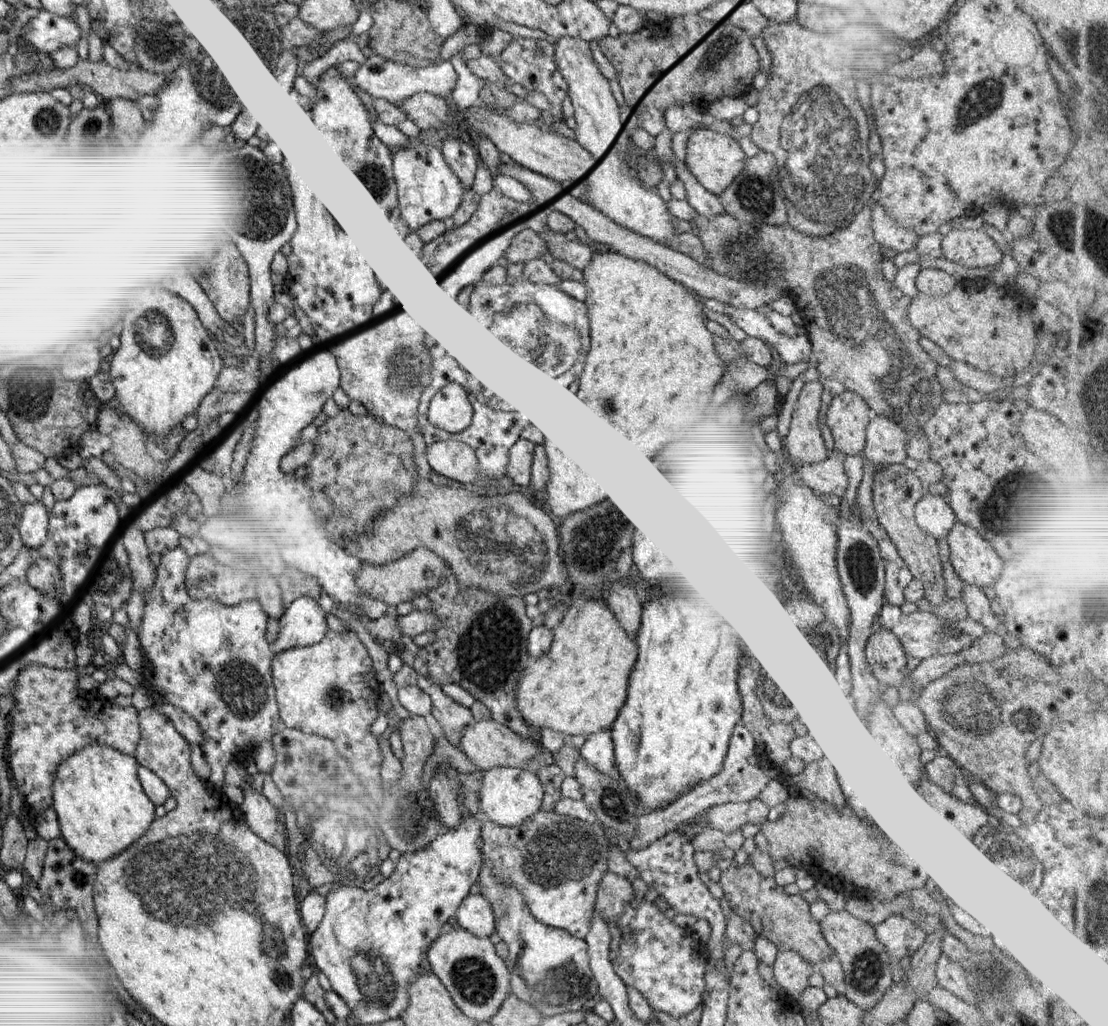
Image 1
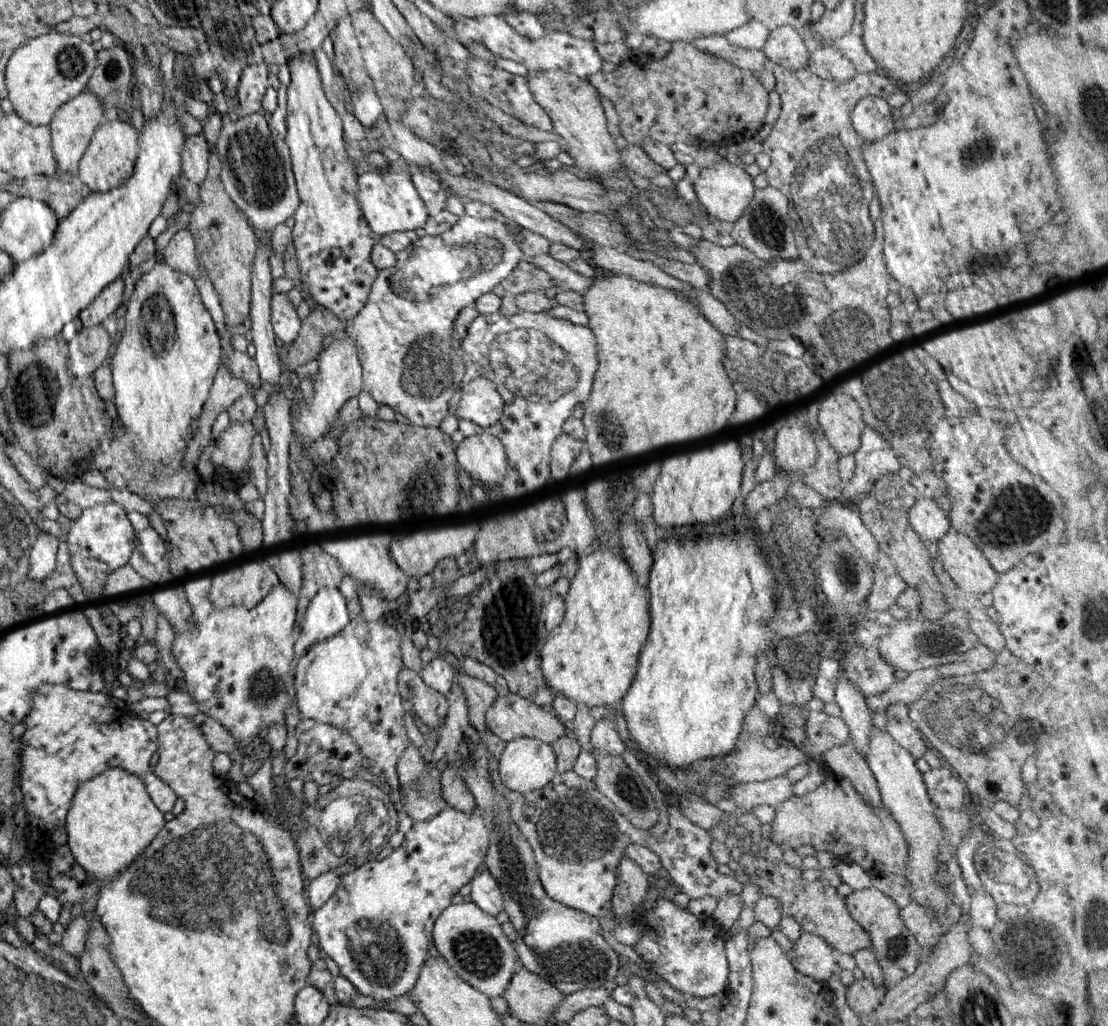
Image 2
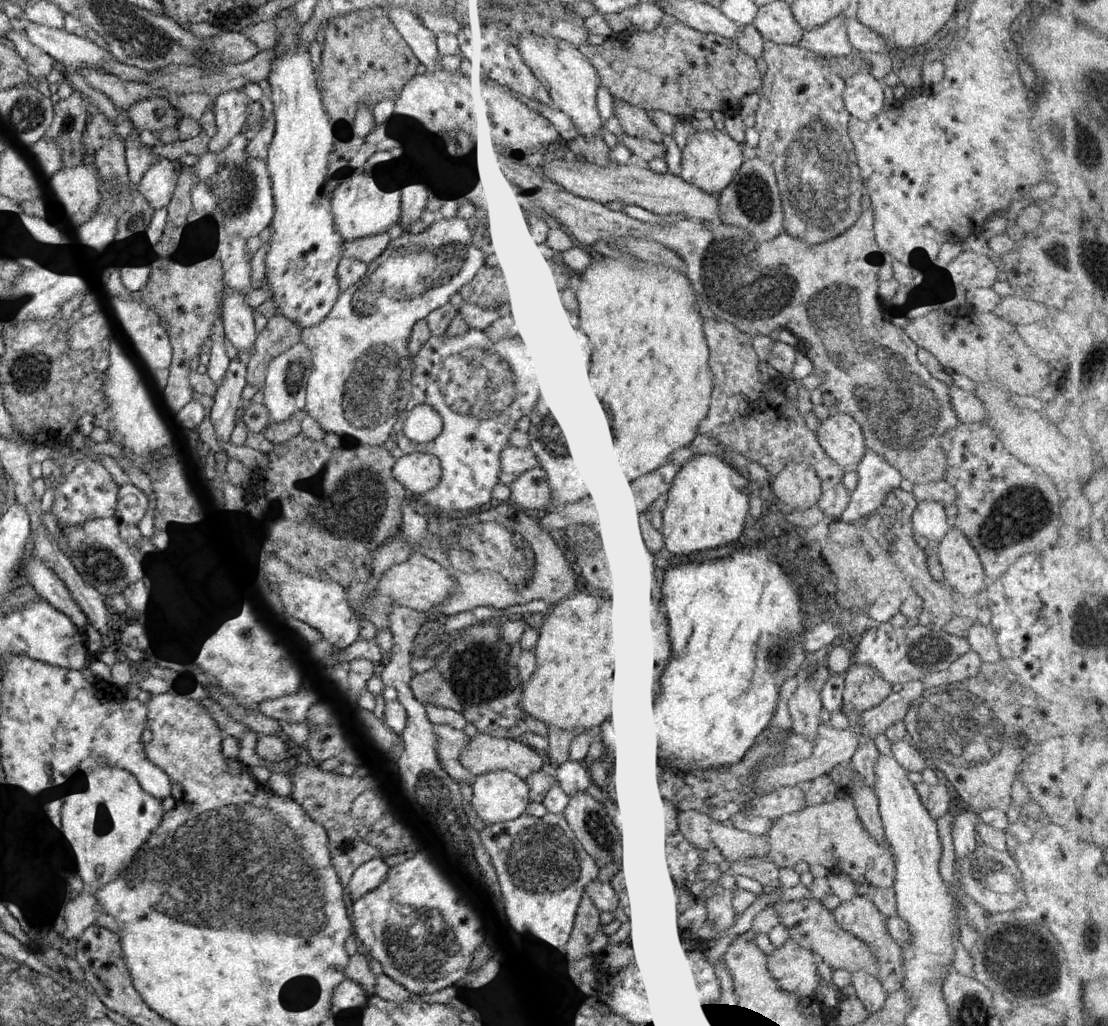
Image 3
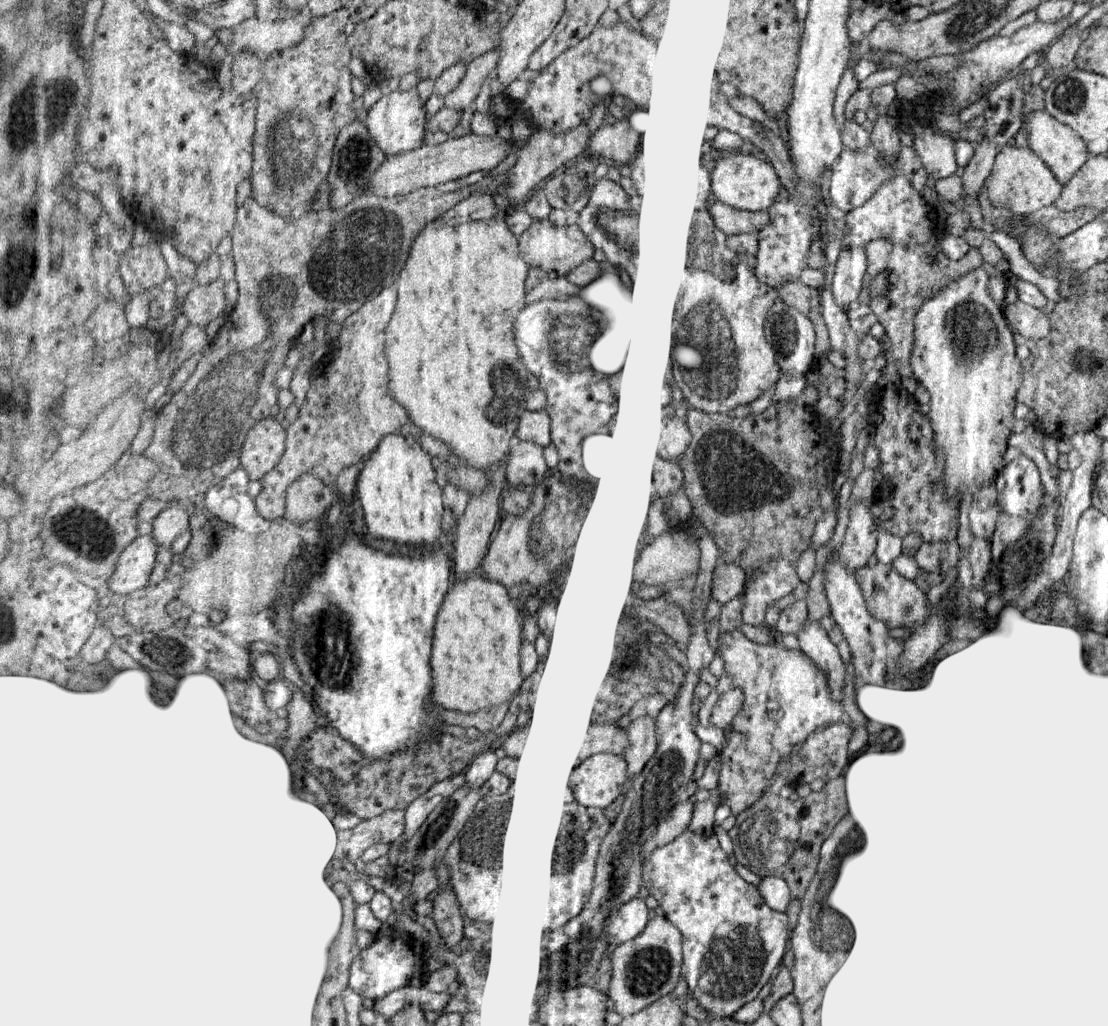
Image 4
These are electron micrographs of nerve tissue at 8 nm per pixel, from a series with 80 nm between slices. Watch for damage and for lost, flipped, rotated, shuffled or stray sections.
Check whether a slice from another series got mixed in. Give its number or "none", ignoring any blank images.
none

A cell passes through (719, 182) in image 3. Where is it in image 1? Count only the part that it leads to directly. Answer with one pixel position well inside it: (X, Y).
(714, 158)

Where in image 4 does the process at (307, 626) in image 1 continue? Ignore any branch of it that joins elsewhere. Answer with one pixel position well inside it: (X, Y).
(812, 640)

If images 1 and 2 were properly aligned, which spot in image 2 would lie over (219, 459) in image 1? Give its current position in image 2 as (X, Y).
(253, 489)

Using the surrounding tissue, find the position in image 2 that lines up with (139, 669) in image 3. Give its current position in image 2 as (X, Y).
(150, 688)

